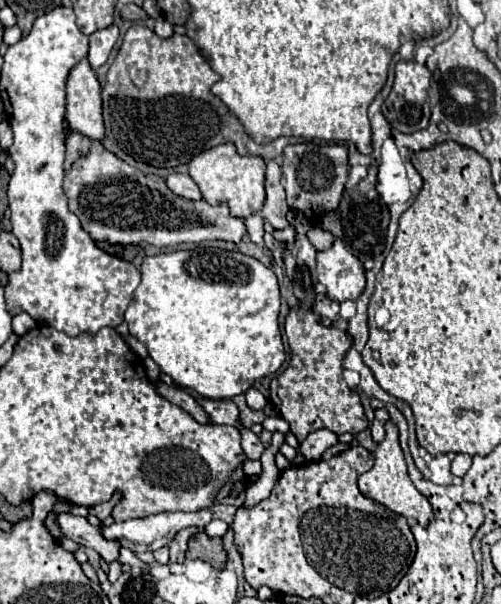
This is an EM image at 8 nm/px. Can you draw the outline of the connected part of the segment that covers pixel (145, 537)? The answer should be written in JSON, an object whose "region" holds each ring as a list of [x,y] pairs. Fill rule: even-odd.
{"region":[[[208,509],[196,513],[158,513],[148,515],[144,519],[132,519],[126,523],[114,523],[110,527],[100,527],[100,533],[108,541],[116,541],[118,545],[134,551],[156,551],[168,545],[174,535],[184,527],[204,527],[210,523],[212,514]]]}

